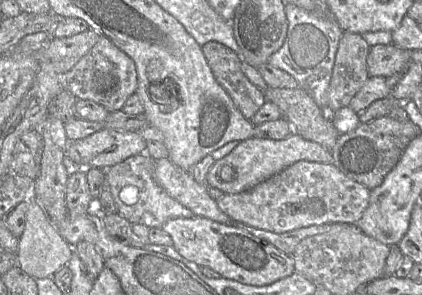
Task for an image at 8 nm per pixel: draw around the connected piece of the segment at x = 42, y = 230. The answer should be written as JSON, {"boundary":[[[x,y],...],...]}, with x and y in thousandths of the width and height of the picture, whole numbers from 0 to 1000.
{"boundary":[[[69,668],[69,705],[55,793],[45,803],[38,858],[40,898],[81,946],[126,939],[168,878],[173,837],[145,800],[121,756],[92,685]]]}

